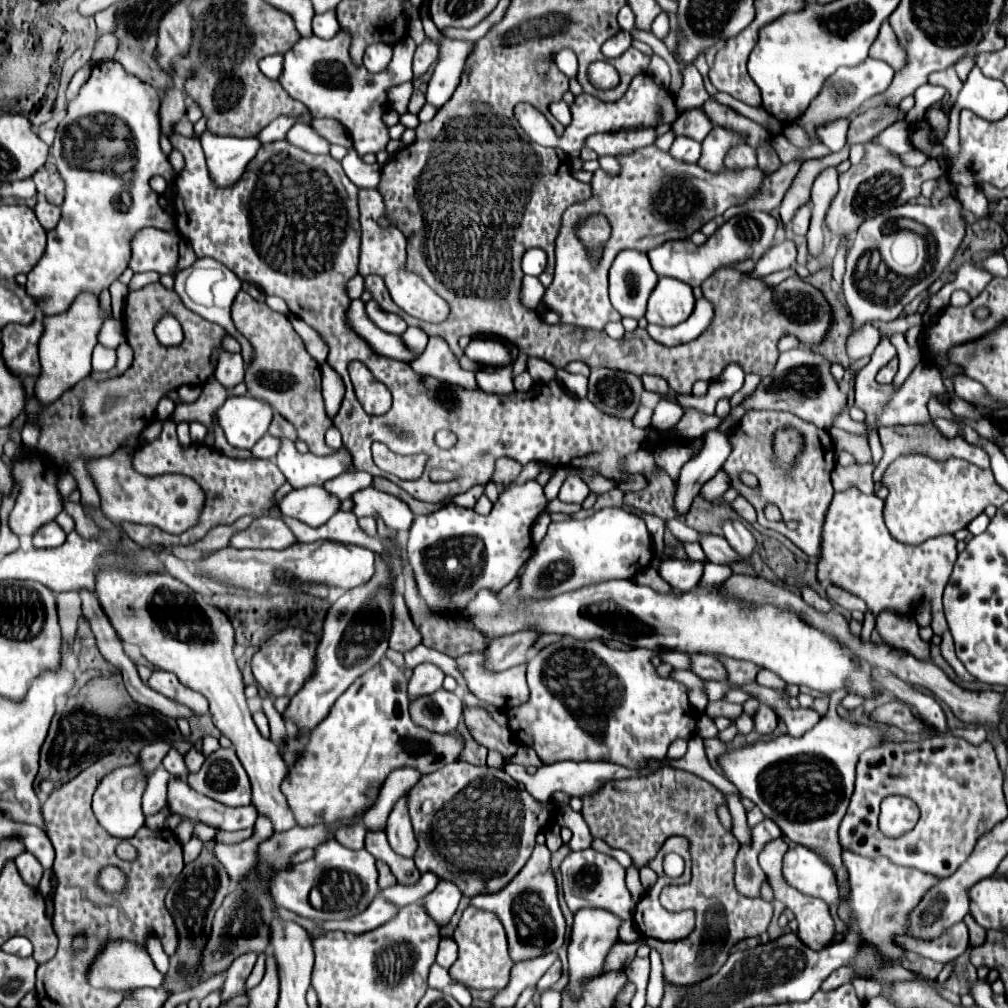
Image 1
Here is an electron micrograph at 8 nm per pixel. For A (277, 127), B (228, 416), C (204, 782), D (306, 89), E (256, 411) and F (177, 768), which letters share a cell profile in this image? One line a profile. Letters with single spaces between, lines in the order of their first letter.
A
B E
C
D
F

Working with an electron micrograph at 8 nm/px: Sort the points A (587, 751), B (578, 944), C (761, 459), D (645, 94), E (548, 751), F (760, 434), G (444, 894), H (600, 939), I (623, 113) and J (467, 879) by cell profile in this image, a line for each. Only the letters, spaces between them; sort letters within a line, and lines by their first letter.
A E
B H
C F
D I
G
J

